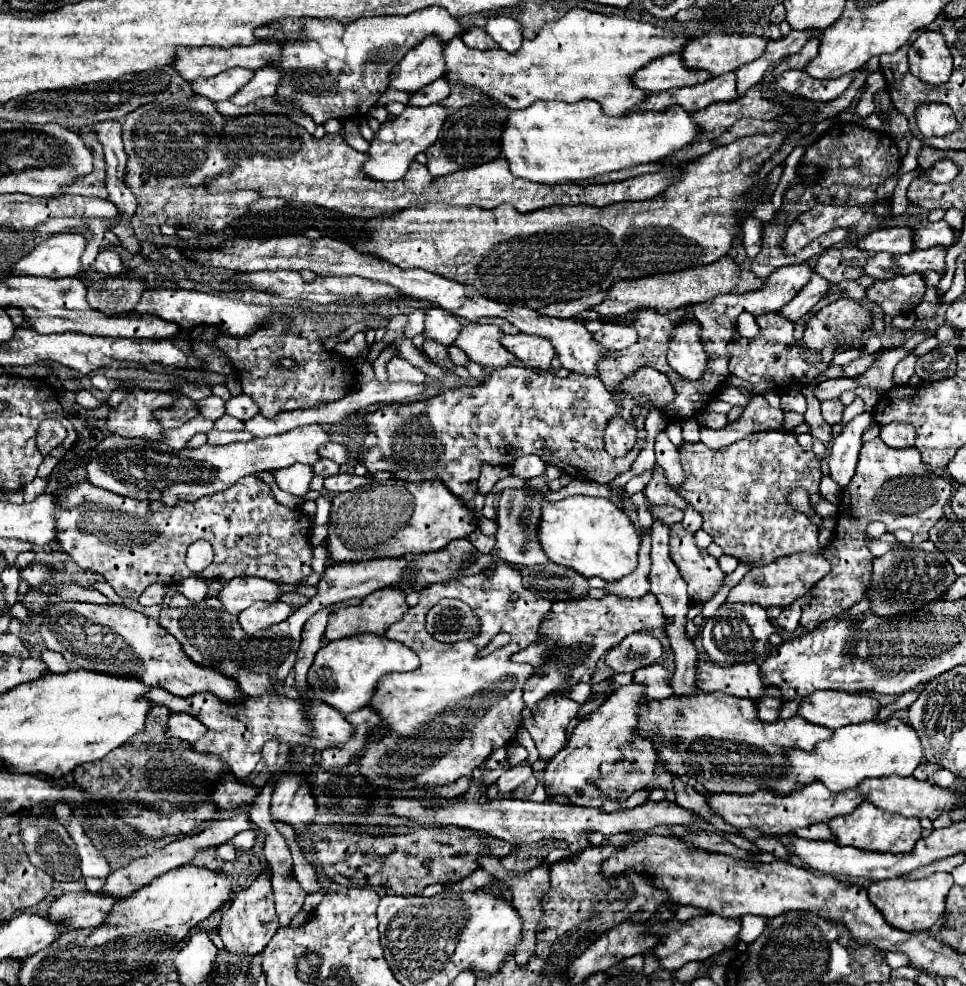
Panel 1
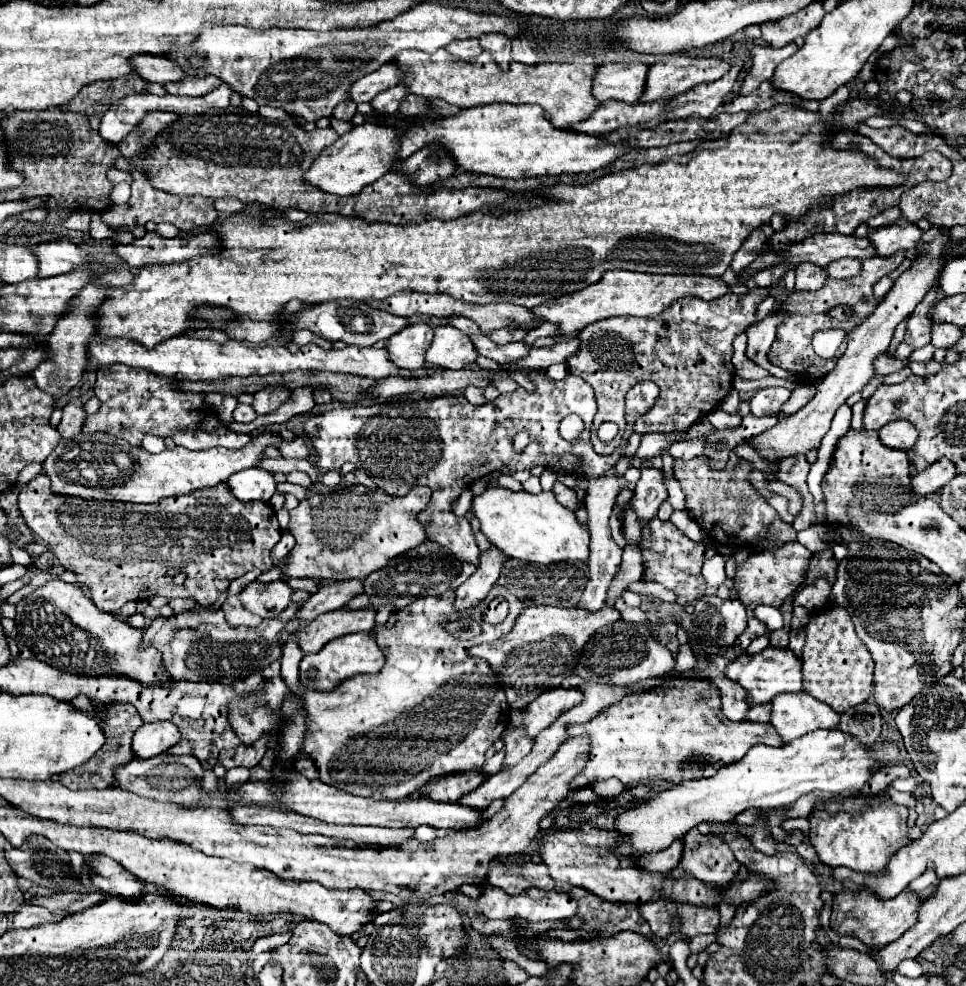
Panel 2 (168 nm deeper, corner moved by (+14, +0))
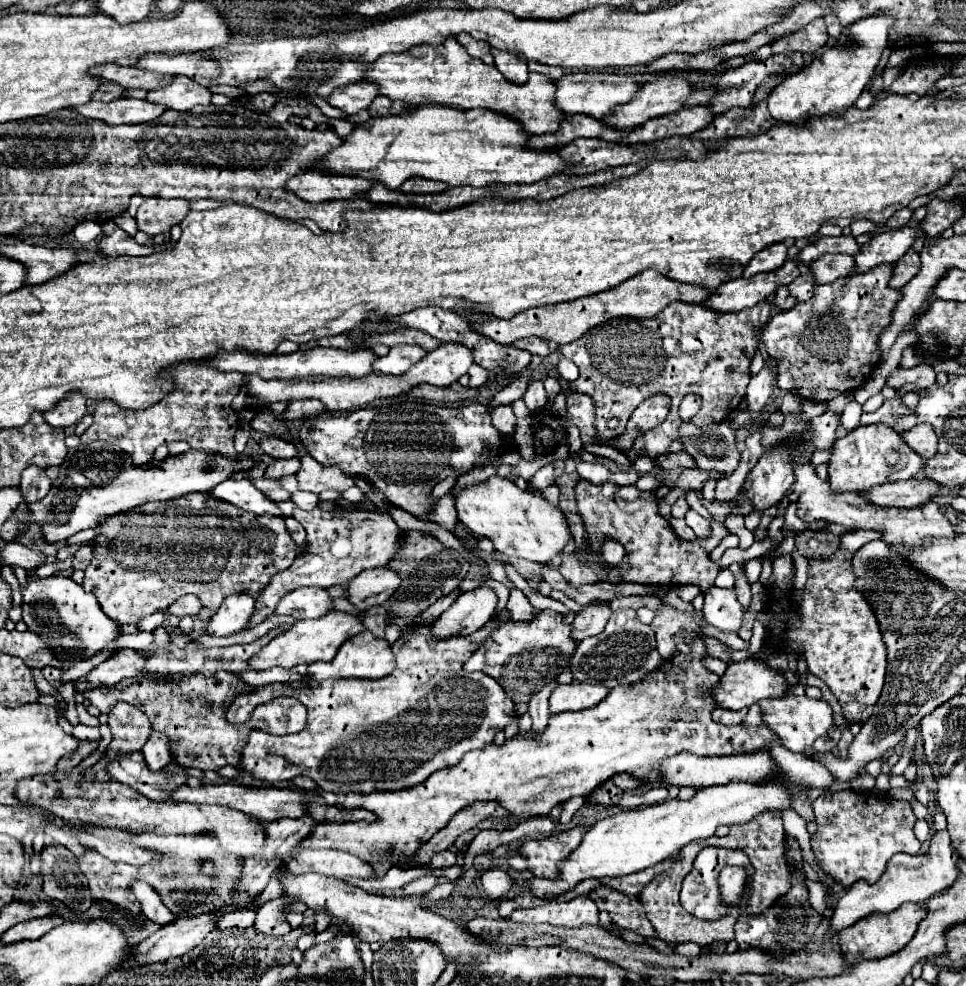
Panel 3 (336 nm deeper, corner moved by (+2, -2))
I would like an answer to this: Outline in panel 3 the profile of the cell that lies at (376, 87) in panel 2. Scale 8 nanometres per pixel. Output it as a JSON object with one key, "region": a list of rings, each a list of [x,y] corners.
{"region":[[[362,81],[362,83],[354,83],[342,89],[336,89],[330,95],[330,105],[346,111],[348,115],[356,115],[358,111],[368,109],[376,97],[378,97],[378,85]]]}

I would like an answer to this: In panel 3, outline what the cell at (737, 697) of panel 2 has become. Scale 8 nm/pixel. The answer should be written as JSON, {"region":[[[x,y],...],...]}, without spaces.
{"region":[[[716,707],[712,715],[714,715],[714,721],[718,721],[718,723],[730,727],[730,725],[738,725],[738,723],[742,723],[744,717],[746,717],[746,713],[748,713],[748,709],[730,711],[730,709],[724,709],[724,707]]]}

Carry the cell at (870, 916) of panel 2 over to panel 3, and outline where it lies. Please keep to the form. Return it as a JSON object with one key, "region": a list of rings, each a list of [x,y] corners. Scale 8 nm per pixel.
{"region":[[[906,903],[892,913],[872,913],[872,915],[856,921],[854,925],[850,925],[848,929],[842,929],[838,933],[840,935],[840,949],[850,963],[856,963],[856,961],[862,961],[862,959],[888,957],[888,955],[900,951],[902,947],[906,947],[910,943],[910,939],[916,933],[918,923],[924,917],[926,917],[926,909],[918,903]]]}

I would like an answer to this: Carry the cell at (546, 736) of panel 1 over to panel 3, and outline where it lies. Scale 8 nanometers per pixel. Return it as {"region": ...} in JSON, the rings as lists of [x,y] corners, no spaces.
{"region":[[[558,685],[550,695],[550,711],[564,713],[564,711],[582,711],[598,705],[608,695],[606,689],[598,689],[598,685]]]}

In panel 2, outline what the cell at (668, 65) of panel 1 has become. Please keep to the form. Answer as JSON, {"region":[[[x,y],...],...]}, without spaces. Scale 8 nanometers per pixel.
{"region":[[[624,63],[600,65],[594,75],[592,95],[594,99],[598,99],[598,103],[610,99],[636,103],[644,91],[646,73],[648,73],[646,65],[624,65]]]}

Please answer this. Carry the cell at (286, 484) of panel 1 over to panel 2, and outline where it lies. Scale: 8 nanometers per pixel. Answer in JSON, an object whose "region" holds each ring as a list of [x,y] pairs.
{"region":[[[250,467],[246,471],[230,475],[226,485],[238,501],[268,501],[276,491],[272,473],[258,467]]]}

